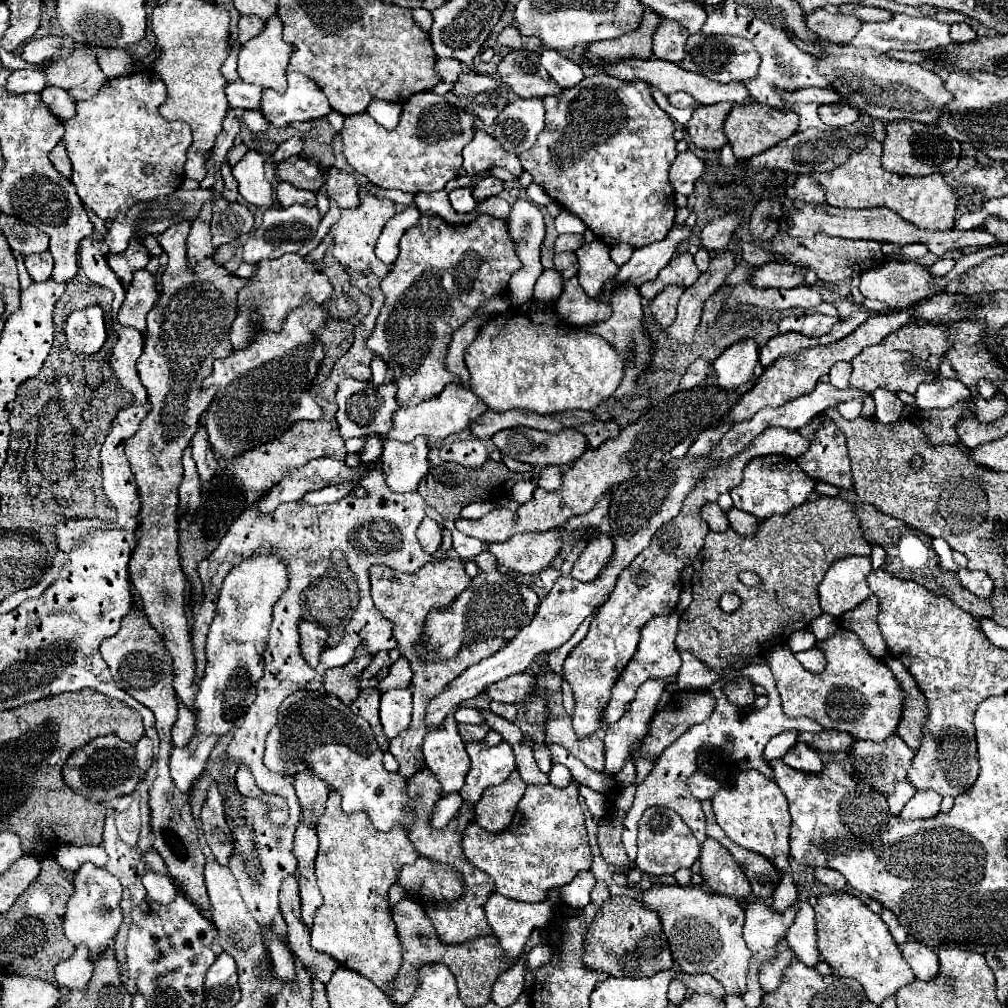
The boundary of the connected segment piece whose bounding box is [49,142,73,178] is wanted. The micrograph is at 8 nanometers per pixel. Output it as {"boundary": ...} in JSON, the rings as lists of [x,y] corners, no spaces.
{"boundary":[[[59,142],[59,144],[51,150],[49,158],[51,158],[55,170],[57,170],[61,176],[65,176],[65,178],[71,176],[71,172],[73,172],[73,170],[71,170],[71,160],[69,160],[69,156],[67,156],[67,150],[65,150],[65,144],[63,144],[63,142]]]}

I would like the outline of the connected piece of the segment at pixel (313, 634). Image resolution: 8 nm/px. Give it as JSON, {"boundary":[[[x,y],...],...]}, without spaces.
{"boundary":[[[301,620],[299,624],[299,634],[301,634],[301,654],[309,662],[309,666],[317,668],[319,664],[319,654],[325,648],[327,640],[327,630],[315,622]]]}

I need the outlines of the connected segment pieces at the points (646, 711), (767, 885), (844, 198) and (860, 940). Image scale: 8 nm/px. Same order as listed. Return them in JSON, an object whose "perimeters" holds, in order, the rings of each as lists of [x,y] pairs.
{"perimeters":[[[[677,676],[663,678],[663,680],[647,680],[639,686],[635,700],[629,704],[623,718],[607,728],[605,732],[605,772],[615,774],[621,770],[625,758],[629,756],[629,746],[643,738],[649,730],[649,720],[655,714],[655,704],[659,702],[667,684],[677,682]]],[[[711,800],[703,802],[703,812],[707,818],[705,820],[707,822],[707,836],[721,842],[733,854],[737,864],[743,868],[743,872],[745,872],[745,876],[753,888],[753,894],[759,898],[769,898],[773,894],[777,882],[779,882],[779,874],[777,874],[775,866],[767,858],[763,858],[761,854],[755,854],[751,850],[737,846],[735,842],[731,842],[727,838],[727,834],[723,834],[723,830],[715,822],[715,816],[711,810]]],[[[869,138],[861,152],[851,152],[845,164],[835,166],[831,172],[815,172],[811,176],[825,190],[825,200],[831,206],[841,206],[841,208],[885,206],[897,212],[905,222],[911,222],[921,230],[953,228],[959,204],[959,192],[945,182],[943,174],[899,176],[895,172],[887,172],[881,166],[881,142],[877,142],[875,138]]],[[[847,892],[823,894],[817,898],[815,918],[817,948],[821,958],[831,966],[833,974],[857,980],[865,988],[865,994],[873,1004],[883,1004],[885,998],[893,996],[899,988],[915,980],[911,966],[903,960],[901,950],[891,938],[885,922],[859,898]]]]}

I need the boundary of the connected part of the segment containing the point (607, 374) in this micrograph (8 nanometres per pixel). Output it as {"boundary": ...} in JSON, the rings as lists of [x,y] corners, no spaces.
{"boundary":[[[535,302],[489,320],[481,328],[481,334],[475,338],[475,342],[467,348],[465,364],[471,372],[471,390],[481,396],[483,402],[495,412],[513,408],[531,410],[537,414],[555,414],[573,408],[593,410],[603,400],[607,400],[623,380],[623,362],[611,344],[607,344],[603,338],[597,338],[595,334],[567,328],[549,306],[541,308]]]}

